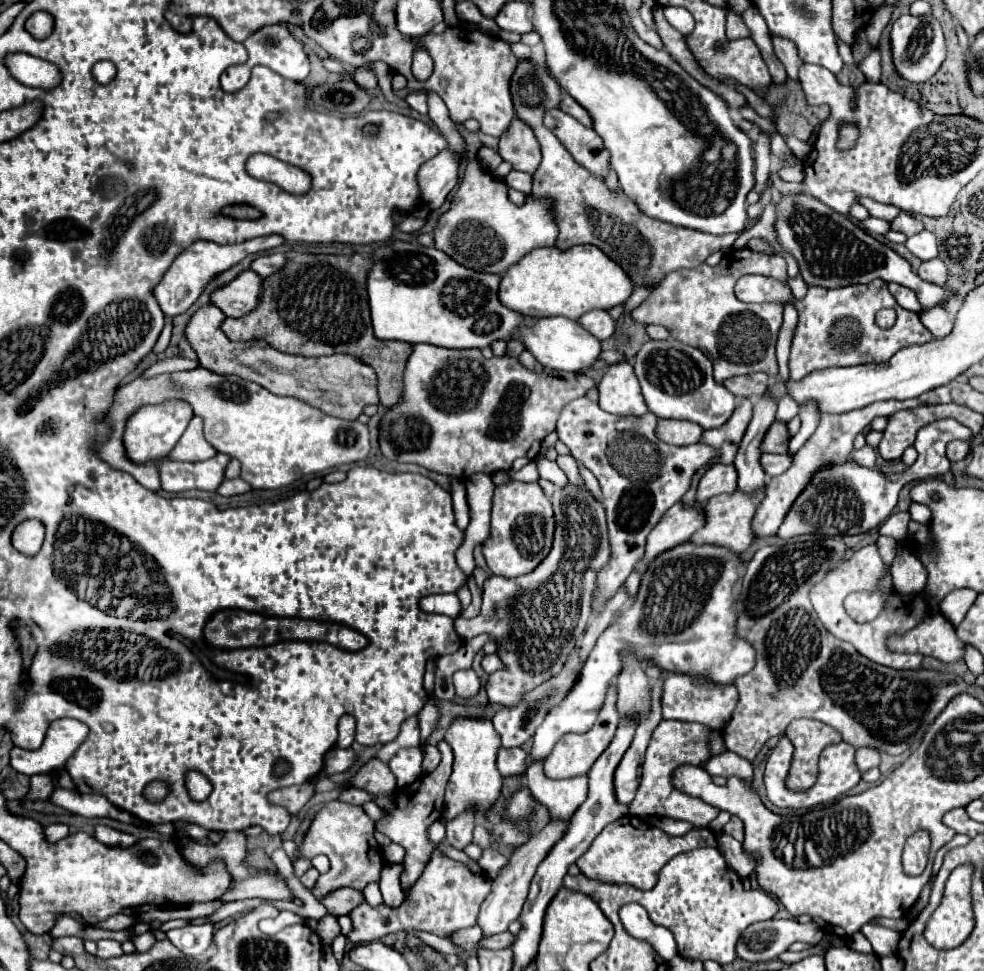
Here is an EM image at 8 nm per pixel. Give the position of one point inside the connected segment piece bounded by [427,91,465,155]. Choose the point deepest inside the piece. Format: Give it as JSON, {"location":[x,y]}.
{"location":[438,112]}

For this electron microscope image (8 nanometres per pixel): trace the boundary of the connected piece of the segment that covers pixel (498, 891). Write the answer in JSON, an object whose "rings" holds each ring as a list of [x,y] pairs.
{"rings":[[[551,821],[549,825],[545,825],[545,829],[537,831],[527,843],[517,847],[513,851],[513,855],[509,857],[509,863],[505,867],[501,867],[501,871],[497,873],[497,879],[491,879],[491,893],[481,903],[481,911],[479,911],[479,917],[477,917],[477,923],[483,927],[485,935],[495,935],[495,933],[507,931],[509,923],[519,917],[521,907],[527,899],[529,883],[535,875],[537,865],[545,859],[545,855],[553,847],[553,843],[557,843],[557,839],[561,839],[565,829],[567,829],[567,823],[559,823],[559,821]]]}

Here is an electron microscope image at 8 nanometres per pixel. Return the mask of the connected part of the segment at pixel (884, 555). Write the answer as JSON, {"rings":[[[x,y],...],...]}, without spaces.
{"rings":[[[878,536],[877,546],[879,549],[879,553],[884,563],[887,563],[887,565],[891,565],[893,559],[895,558],[896,544],[896,541],[889,536]]]}

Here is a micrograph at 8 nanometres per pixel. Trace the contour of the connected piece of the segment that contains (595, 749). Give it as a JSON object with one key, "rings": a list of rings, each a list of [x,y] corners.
{"rings":[[[611,687],[607,691],[607,699],[605,705],[597,717],[597,723],[593,725],[593,729],[589,729],[583,735],[575,735],[569,733],[565,735],[555,747],[553,751],[547,755],[545,759],[545,777],[549,779],[565,779],[565,777],[577,777],[577,775],[587,775],[587,771],[593,767],[593,763],[597,761],[597,757],[609,747],[615,731],[617,731],[617,723],[619,723],[619,715],[615,709],[615,701],[617,701],[617,689]]]}

